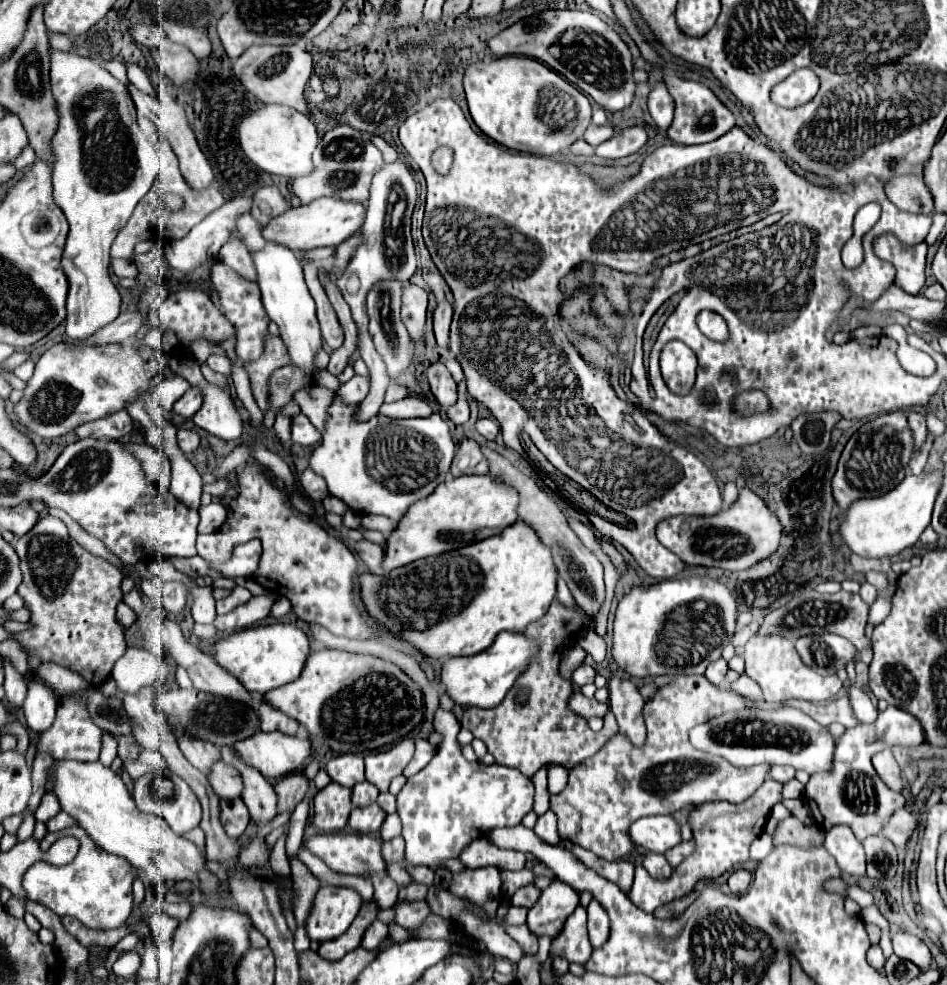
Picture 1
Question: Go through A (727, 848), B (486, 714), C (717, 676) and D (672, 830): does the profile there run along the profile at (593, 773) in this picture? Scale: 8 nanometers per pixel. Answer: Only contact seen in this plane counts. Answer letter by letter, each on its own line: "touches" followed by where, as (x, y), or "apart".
A: touches (727, 801)
B: touches (594, 754)
C: touches (712, 682)
D: touches (643, 817)

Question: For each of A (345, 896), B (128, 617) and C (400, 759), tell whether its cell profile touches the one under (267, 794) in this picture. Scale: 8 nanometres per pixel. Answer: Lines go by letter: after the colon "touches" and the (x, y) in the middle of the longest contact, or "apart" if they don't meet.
A: apart
B: apart
C: apart

